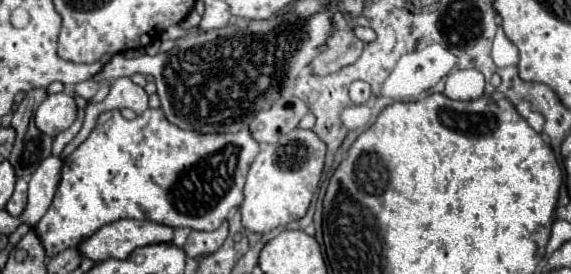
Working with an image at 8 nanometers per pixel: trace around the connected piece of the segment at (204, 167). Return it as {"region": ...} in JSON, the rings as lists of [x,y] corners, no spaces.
{"region":[[[148,108],[134,120],[126,120],[120,110],[102,112],[90,136],[68,158],[64,158],[62,178],[52,206],[34,226],[34,232],[46,250],[46,258],[54,258],[62,250],[74,248],[86,236],[94,234],[102,224],[120,218],[148,220],[170,228],[184,226],[190,230],[216,230],[226,220],[228,212],[242,204],[246,174],[258,152],[260,144],[246,128],[234,134],[202,134],[178,128],[164,116],[162,108]]]}

